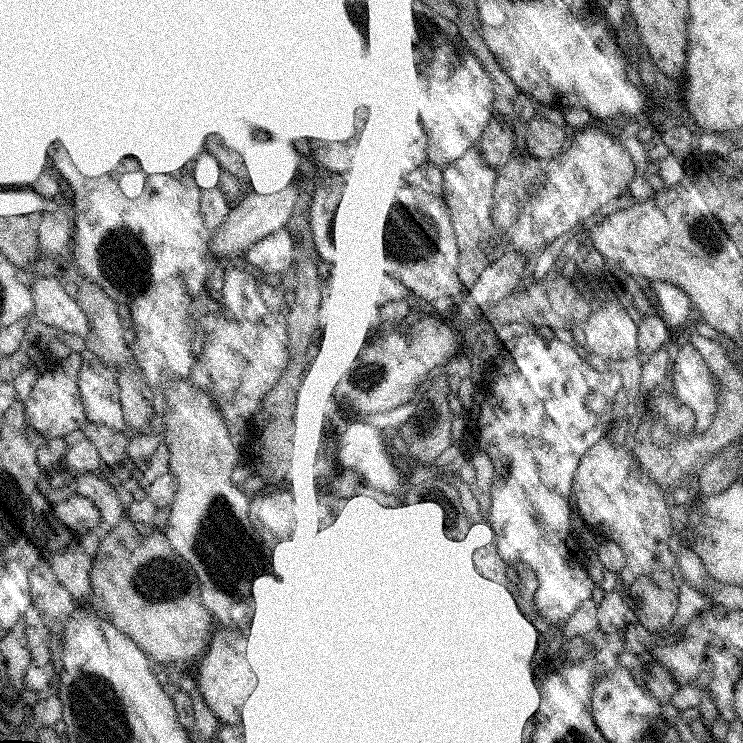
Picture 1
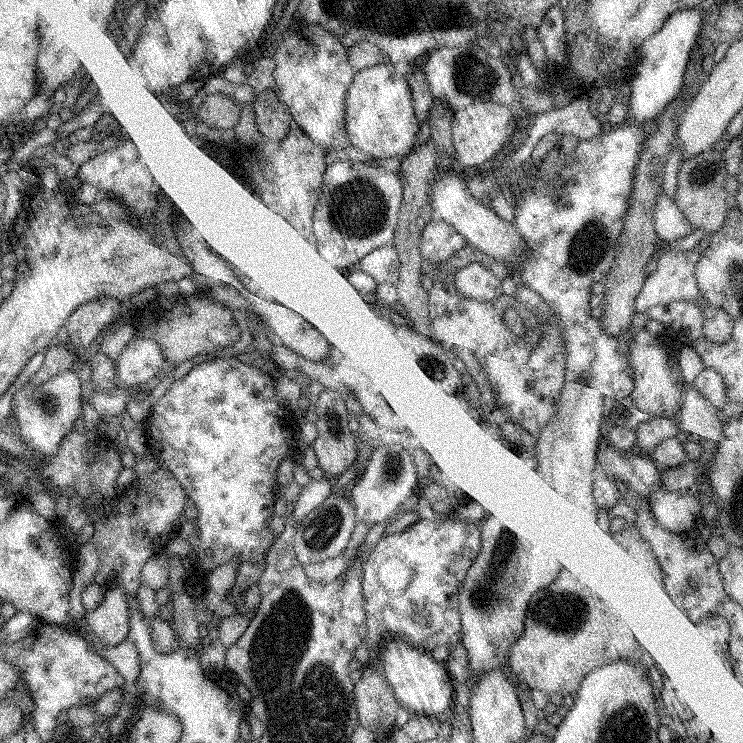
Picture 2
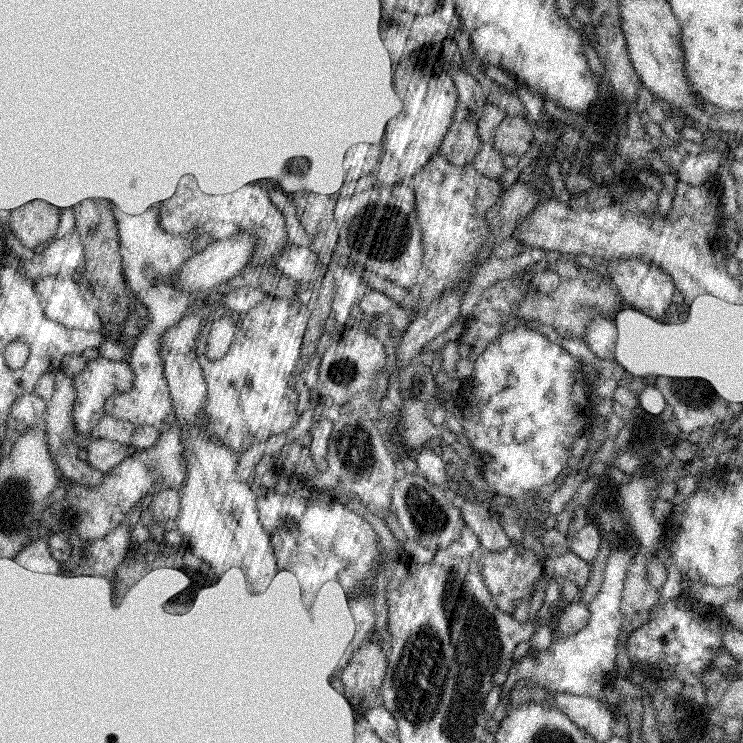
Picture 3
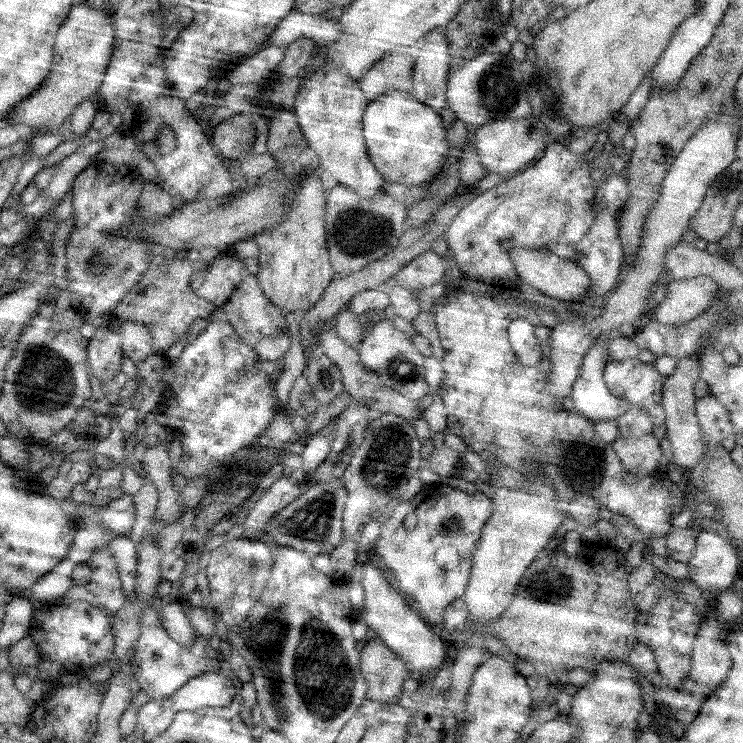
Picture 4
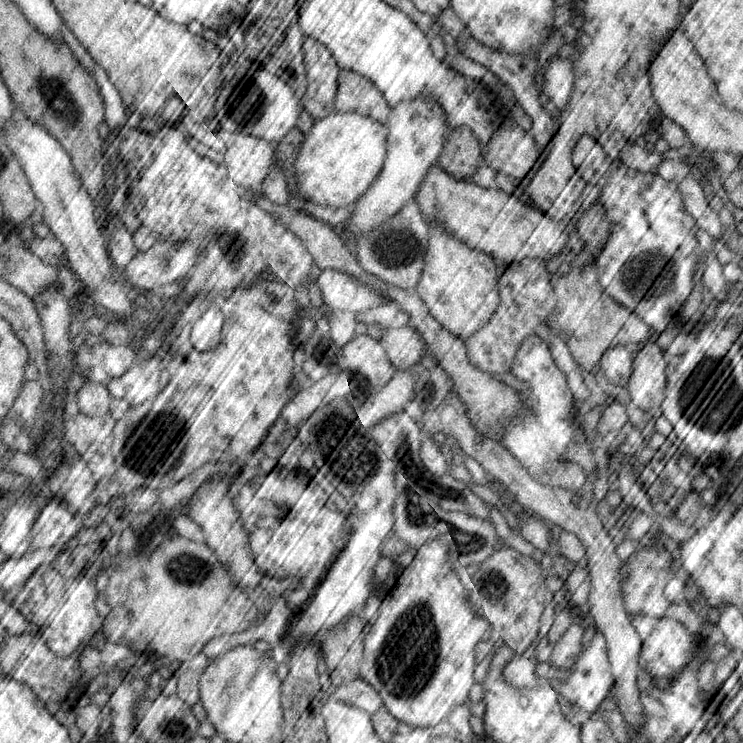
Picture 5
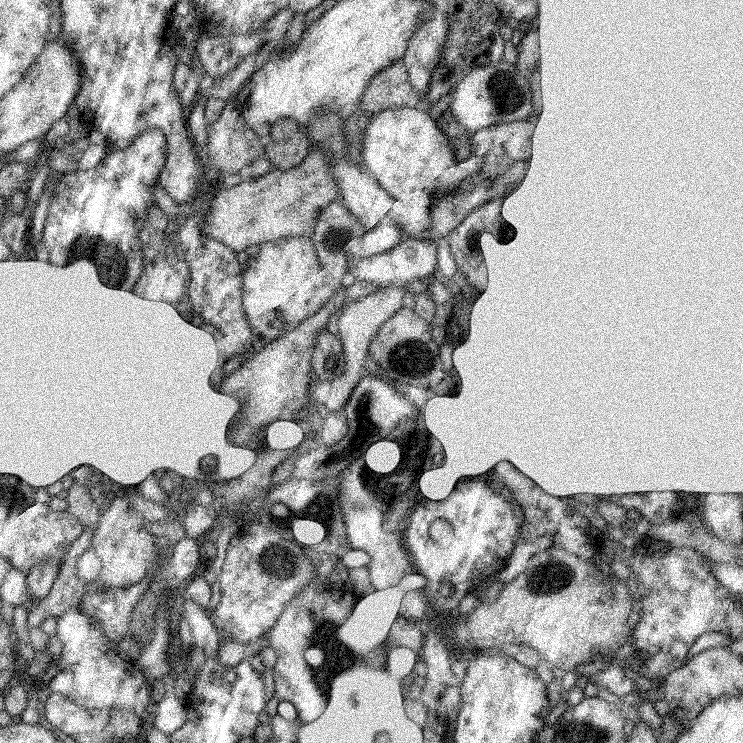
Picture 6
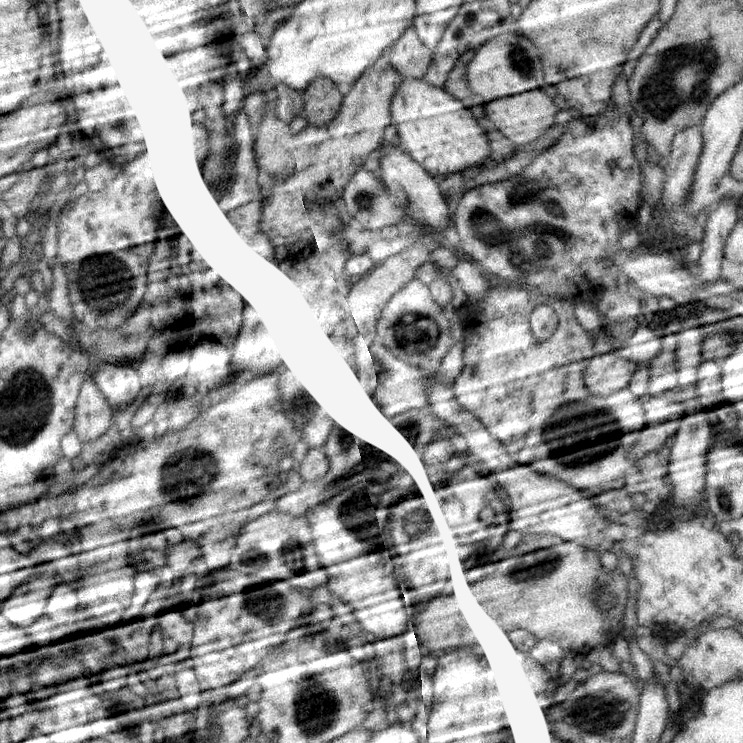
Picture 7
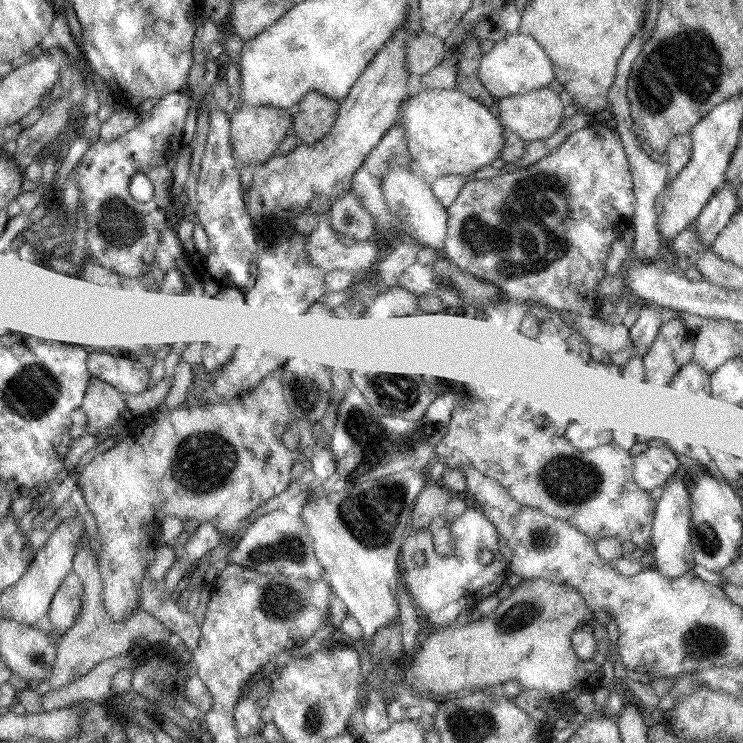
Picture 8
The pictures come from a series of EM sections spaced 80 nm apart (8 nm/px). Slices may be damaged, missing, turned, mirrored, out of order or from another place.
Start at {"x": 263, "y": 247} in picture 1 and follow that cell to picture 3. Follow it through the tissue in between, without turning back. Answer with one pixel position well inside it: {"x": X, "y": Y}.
{"x": 299, "y": 263}

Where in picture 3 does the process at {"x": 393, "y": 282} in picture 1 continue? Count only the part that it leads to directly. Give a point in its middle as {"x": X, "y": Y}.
{"x": 349, "y": 288}

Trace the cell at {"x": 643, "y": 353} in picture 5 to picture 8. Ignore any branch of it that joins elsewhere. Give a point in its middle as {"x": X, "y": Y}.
{"x": 103, "y": 404}

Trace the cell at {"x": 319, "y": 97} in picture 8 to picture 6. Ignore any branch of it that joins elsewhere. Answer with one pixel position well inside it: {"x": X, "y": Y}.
{"x": 288, "y": 143}

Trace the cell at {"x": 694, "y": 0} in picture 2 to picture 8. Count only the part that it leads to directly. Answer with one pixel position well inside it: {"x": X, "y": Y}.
{"x": 583, "y": 24}

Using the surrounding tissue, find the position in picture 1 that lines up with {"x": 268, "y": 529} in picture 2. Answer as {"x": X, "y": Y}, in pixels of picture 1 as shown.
{"x": 497, "y": 511}

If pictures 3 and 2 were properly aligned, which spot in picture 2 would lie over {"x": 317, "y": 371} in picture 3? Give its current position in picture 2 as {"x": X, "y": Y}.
{"x": 459, "y": 366}

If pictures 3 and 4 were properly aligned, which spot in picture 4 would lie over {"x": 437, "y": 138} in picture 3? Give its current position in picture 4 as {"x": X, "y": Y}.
{"x": 305, "y": 138}

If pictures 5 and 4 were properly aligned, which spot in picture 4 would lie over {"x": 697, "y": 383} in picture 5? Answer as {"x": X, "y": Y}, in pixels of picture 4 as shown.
{"x": 55, "y": 366}

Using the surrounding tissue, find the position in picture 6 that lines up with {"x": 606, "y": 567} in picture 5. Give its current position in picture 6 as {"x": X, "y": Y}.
{"x": 157, "y": 541}

